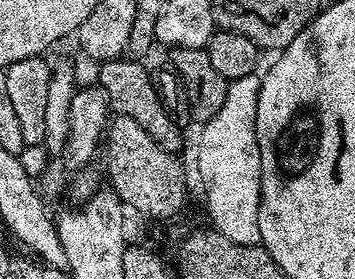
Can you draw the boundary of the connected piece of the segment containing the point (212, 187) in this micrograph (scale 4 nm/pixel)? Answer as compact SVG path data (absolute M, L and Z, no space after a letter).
M256 73L229 82L227 97L223 100L223 108L211 116L201 127L201 135L197 138L197 174L205 185L205 206L209 209L212 229L217 230L227 240L235 240L240 246L261 245L259 232L259 200L261 199L261 157L259 156L259 140L255 132L255 112L259 108L259 88L261 78Z

